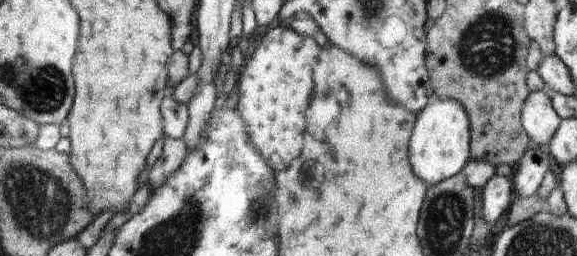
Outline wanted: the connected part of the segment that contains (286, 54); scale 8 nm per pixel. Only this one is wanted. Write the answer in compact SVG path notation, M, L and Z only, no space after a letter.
M275 23L256 47L238 77L238 113L262 157L274 172L292 166L302 151L306 109L314 91L312 69L318 63L320 47L312 37L302 37L290 25Z

